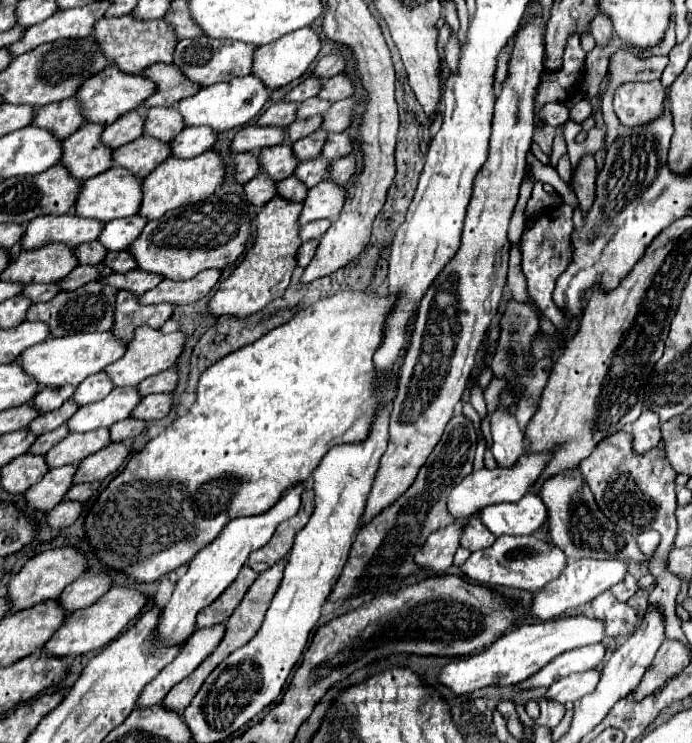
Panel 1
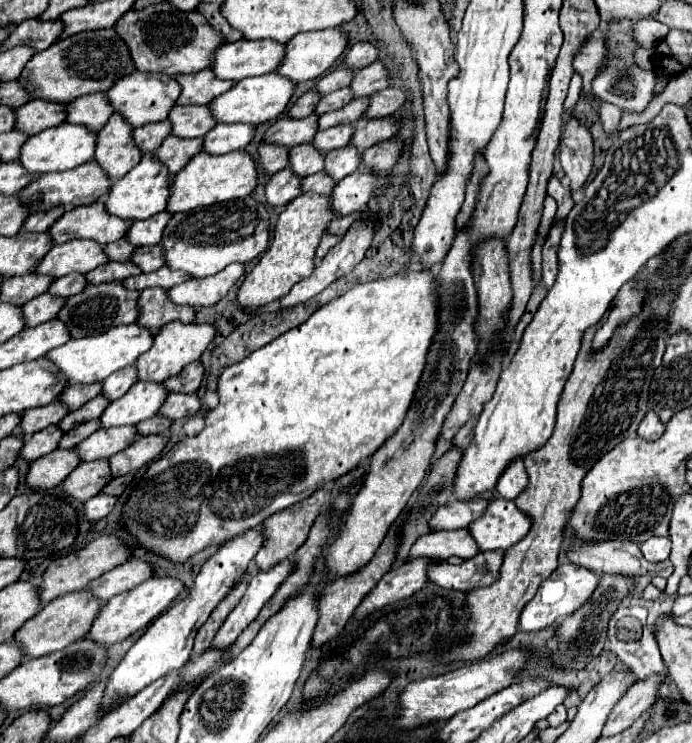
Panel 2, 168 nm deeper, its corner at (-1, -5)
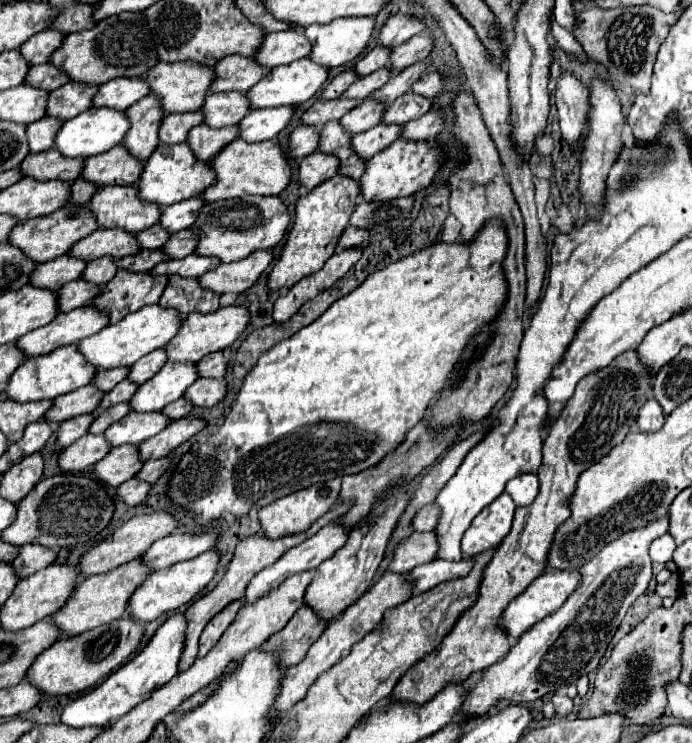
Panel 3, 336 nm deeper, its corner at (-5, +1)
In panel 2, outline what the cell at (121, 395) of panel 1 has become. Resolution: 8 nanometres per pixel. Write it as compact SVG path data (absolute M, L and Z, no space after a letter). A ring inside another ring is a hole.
M136 382L122 398L114 400L104 410L104 414L100 416L100 422L104 428L138 424L158 414L168 394L170 392L162 382L160 384L158 382Z

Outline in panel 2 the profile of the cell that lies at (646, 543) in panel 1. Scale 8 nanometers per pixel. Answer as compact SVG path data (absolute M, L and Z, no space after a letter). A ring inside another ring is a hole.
M652 536L640 546L640 550L648 562L662 562L670 556L670 542L668 542L668 538Z

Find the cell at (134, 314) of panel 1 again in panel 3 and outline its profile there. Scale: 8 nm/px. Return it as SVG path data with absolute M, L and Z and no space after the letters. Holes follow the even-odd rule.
M168 276L168 286L164 288L164 294L160 298L162 308L172 308L180 314L184 320L188 312L196 310L202 314L208 314L212 310L218 310L218 298L214 292L200 288L200 284L194 278L180 278L180 276Z

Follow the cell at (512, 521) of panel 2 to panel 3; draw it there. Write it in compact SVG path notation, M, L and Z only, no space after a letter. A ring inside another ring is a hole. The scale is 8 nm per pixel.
M502 492L492 504L488 504L488 508L484 508L484 512L480 512L464 532L464 556L478 556L500 546L500 542L504 540L504 536L508 536L512 528L514 510L516 504L506 492Z

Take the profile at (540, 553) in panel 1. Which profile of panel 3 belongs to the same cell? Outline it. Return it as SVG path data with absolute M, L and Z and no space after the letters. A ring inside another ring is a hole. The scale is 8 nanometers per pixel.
M436 558L428 564L416 566L410 572L410 578L416 582L416 592L426 592L426 590L430 590L430 588L434 588L442 582L450 582L450 580L468 576L472 568L474 568L472 558L462 558L460 562L450 562L450 560Z

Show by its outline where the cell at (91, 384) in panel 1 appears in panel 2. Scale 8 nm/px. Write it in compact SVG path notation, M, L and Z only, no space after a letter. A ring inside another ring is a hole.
M128 366L120 372L114 372L112 376L108 376L104 380L104 388L102 388L102 394L110 400L116 400L120 396L124 396L132 384L136 384L138 378L136 378L136 366Z

